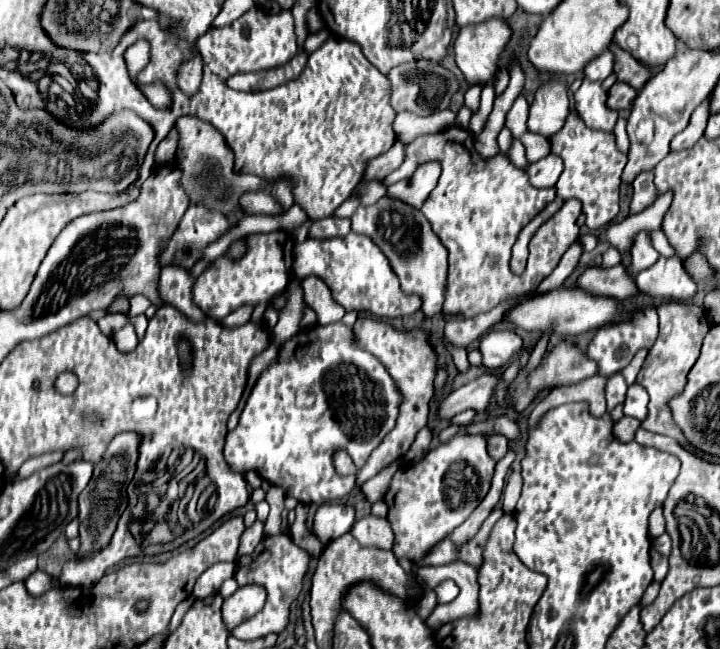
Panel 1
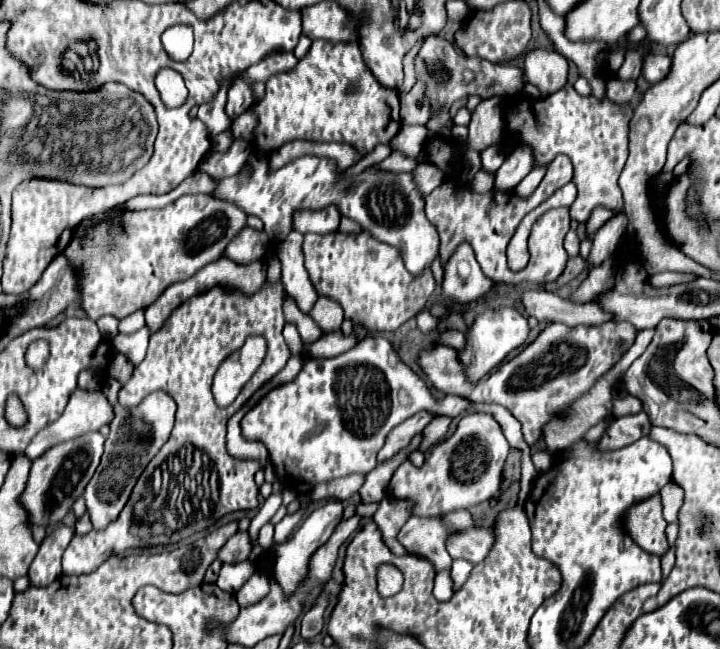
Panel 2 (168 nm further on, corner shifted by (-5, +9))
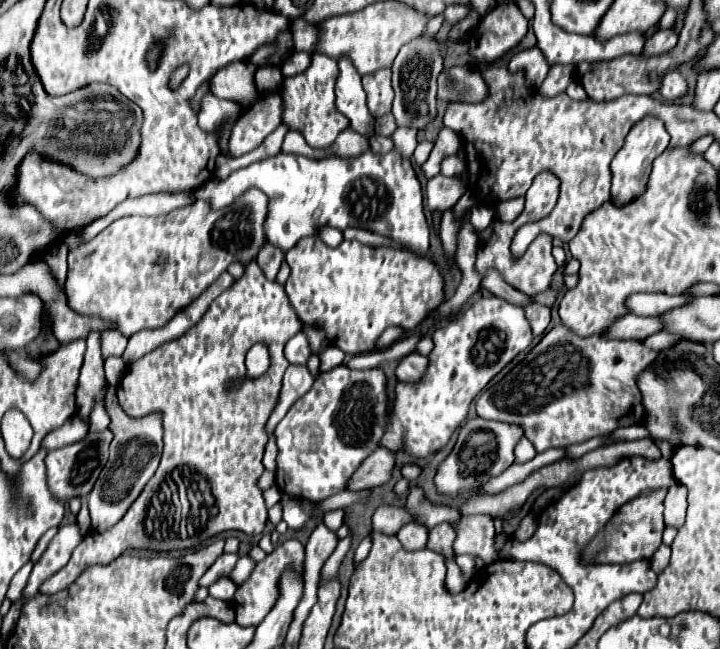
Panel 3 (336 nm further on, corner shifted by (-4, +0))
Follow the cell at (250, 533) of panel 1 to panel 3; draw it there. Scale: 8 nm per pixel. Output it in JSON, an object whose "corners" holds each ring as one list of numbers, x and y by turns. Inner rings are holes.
{"corners":[[221,554,221,558,217,558,217,562,205,572,205,576,201,578,199,584,201,584,201,586,209,586,209,584,213,584,217,578,229,576,231,570,235,568,237,560,239,560,237,554]]}

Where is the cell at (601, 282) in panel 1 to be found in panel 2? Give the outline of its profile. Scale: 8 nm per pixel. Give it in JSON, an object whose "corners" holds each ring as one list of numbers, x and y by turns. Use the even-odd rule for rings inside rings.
{"corners":[[664,271,664,273,656,273,650,277,650,283,654,287,670,287,670,285,678,285,678,283,688,283,694,281,696,275,694,273,676,273,676,271]]}

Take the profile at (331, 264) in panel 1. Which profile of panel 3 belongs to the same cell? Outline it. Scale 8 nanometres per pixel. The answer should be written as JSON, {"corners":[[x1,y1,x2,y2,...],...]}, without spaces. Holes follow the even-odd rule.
{"corners":[[317,236,301,238,293,250,285,256,291,266,291,276,285,282,285,292,301,318,303,326,321,326,327,332,331,344,339,346,343,352,359,354,375,348,379,336,387,326,403,326,405,330,415,330,431,312,443,302,443,276,429,258,415,256,401,248,371,248,359,242,341,242,337,248,325,246]]}

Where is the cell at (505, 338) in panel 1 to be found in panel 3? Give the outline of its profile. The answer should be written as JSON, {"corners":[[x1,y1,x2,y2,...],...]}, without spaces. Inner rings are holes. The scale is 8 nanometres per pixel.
{"corners":[[495,296,481,298,469,310,451,318,443,328,433,332,435,348,429,354,429,368,427,368,425,376,421,378,421,382,397,384,395,406,391,410,391,420,389,420,389,426,387,426,387,432,381,440,381,444,387,446,389,450,399,450,401,446,405,446,407,452,415,454,415,456,427,456,433,450,443,448,449,442,451,434,467,418,469,404,473,402,473,398,487,386,487,382,497,372,501,372,501,368,505,364,509,364,521,350,525,350,531,344,531,340,533,340,533,332,525,318,525,312,519,306,505,302,503,298,495,298]]}

